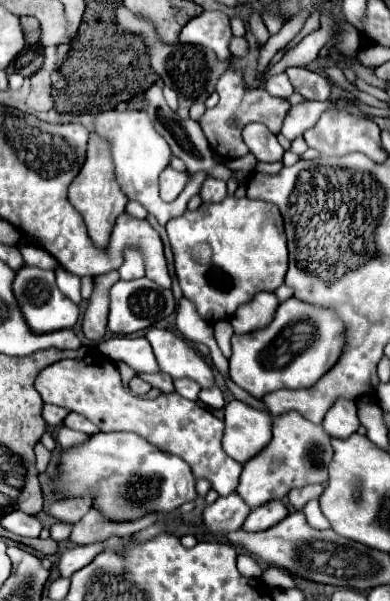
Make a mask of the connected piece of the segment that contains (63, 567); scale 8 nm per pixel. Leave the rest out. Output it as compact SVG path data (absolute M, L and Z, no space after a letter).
M91 543L91 545L79 545L79 547L65 551L59 559L61 577L71 577L75 571L89 565L101 549L103 549L103 543Z

